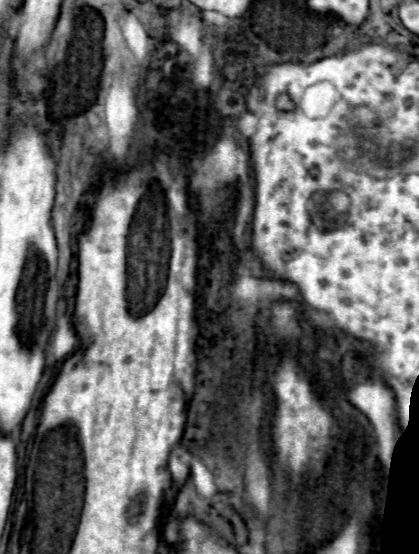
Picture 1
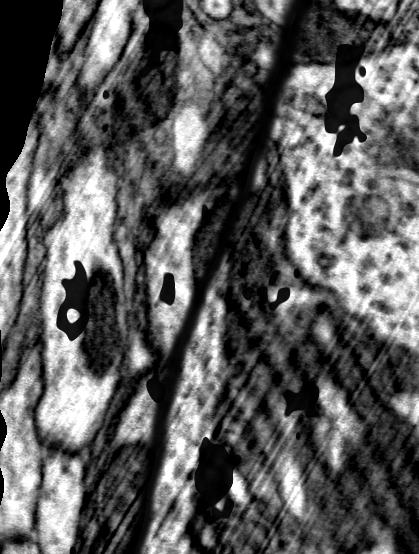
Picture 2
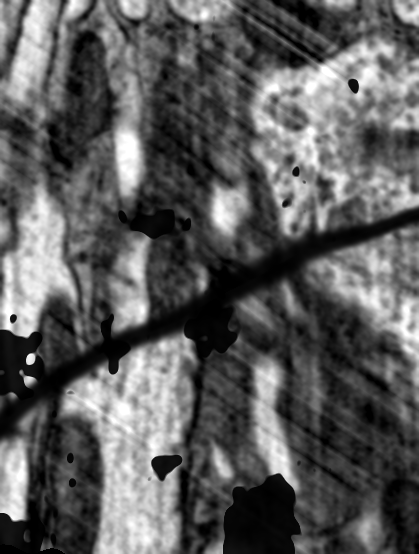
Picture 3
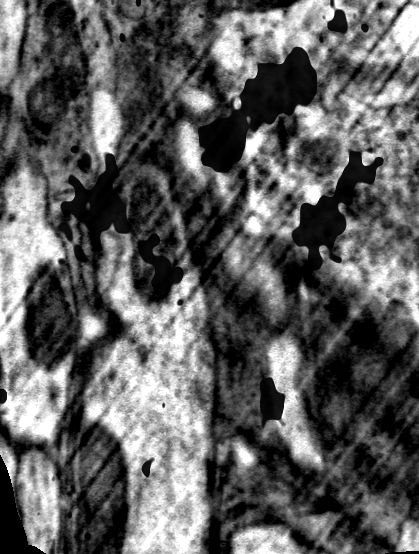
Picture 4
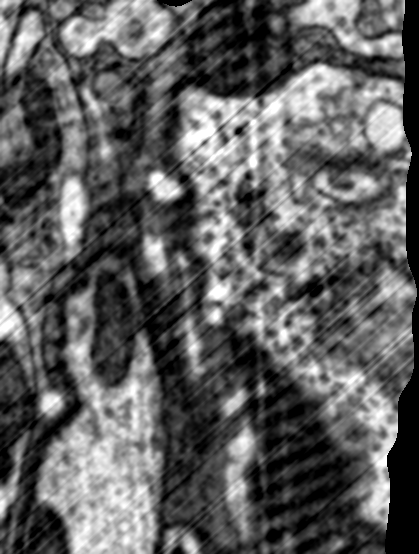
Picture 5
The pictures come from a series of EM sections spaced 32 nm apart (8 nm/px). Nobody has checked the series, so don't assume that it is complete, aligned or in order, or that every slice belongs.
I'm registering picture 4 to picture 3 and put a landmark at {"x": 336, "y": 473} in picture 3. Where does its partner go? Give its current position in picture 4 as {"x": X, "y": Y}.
{"x": 357, "y": 445}

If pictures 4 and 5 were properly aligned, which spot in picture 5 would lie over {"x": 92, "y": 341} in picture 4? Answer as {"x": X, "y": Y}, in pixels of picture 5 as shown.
{"x": 48, "y": 419}

